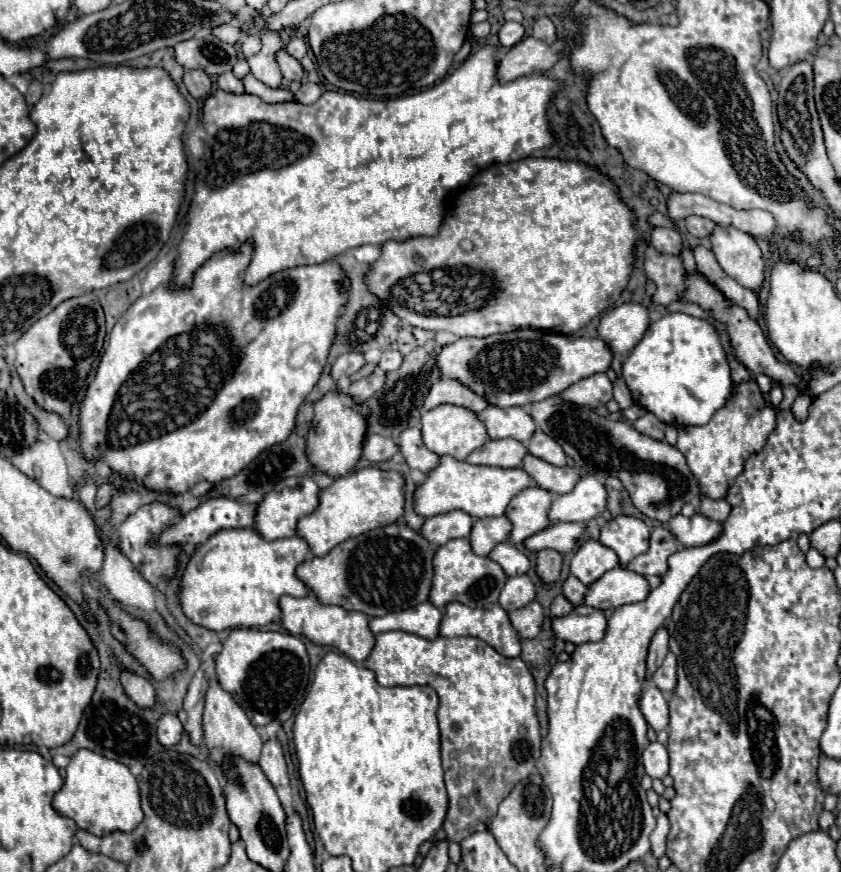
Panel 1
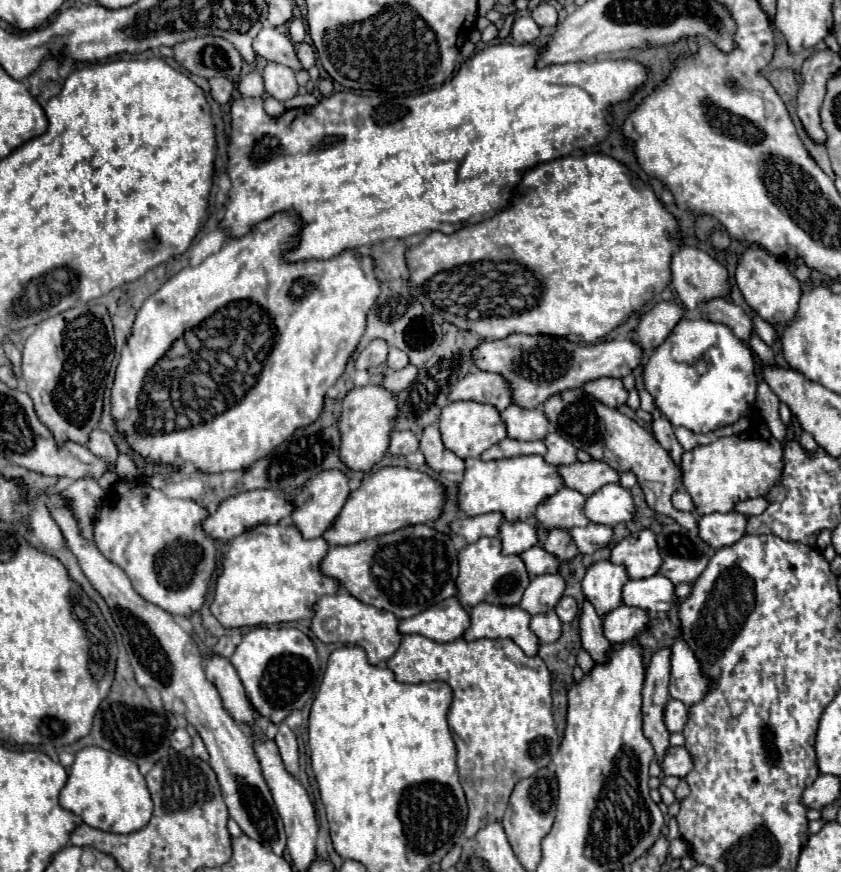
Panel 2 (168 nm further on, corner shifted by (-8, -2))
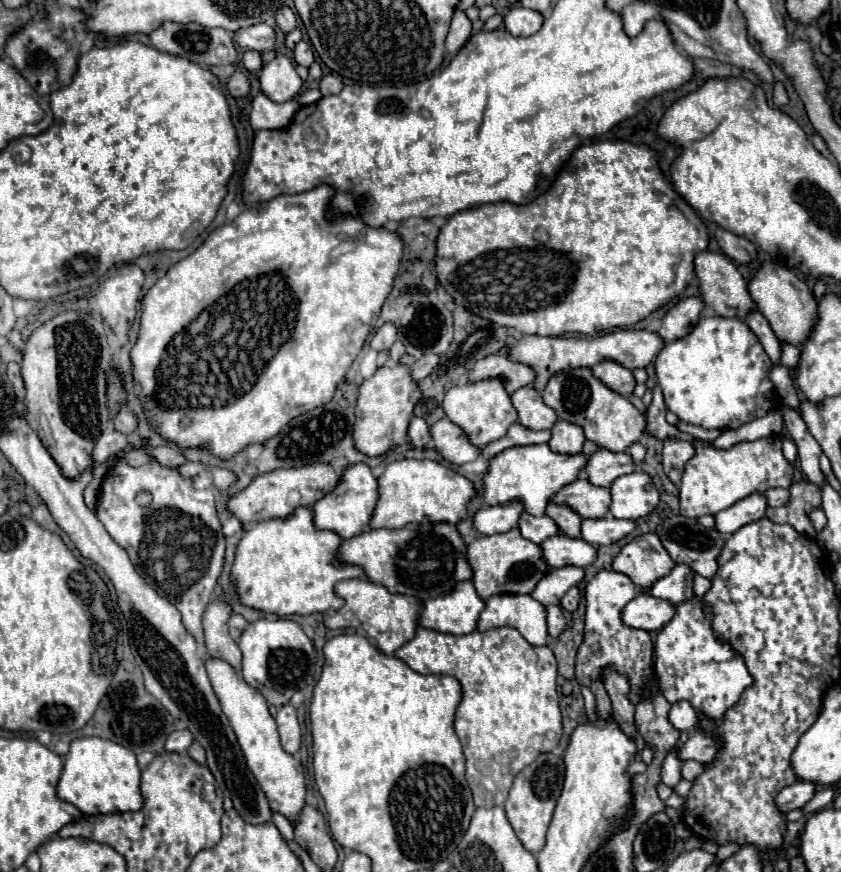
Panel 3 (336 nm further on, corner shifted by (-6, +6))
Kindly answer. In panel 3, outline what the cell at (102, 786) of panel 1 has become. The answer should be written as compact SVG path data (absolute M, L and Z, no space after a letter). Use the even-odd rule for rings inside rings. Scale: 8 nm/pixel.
M76 738L64 758L60 776L60 800L74 804L82 814L138 812L144 804L140 794L140 768L134 752L102 738Z

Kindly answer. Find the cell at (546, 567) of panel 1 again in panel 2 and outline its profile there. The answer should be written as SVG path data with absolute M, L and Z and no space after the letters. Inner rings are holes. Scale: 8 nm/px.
M552 528L548 532L544 548L550 554L558 556L562 562L568 562L578 554L578 548L576 548L576 544L574 544L574 540L566 528Z

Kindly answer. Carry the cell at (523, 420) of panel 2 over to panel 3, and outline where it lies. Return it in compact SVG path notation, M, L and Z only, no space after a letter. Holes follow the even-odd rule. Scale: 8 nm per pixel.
M524 386L512 394L512 406L518 412L518 422L530 430L548 430L556 422L556 412L544 404L542 394Z

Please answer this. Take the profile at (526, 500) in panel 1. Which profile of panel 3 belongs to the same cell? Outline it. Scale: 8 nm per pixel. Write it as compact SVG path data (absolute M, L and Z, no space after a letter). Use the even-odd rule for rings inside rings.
M578 478L560 488L552 502L574 508L582 518L602 518L610 506L610 492L608 488L592 486L586 478Z

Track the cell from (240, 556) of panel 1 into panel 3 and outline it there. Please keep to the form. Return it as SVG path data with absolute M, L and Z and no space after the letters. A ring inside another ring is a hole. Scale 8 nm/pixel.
M296 508L286 518L258 522L246 530L236 546L230 580L236 584L238 600L264 614L308 616L314 612L338 610L342 598L334 594L334 584L346 578L360 578L362 568L338 564L334 552L340 536L330 530L316 530L310 508Z

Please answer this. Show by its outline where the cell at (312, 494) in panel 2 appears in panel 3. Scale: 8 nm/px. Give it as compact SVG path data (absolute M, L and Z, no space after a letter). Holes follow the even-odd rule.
M354 464L348 466L336 484L336 488L328 494L324 494L316 504L312 504L314 512L314 526L318 530L332 530L340 538L350 538L368 528L368 520L374 512L374 504L378 500L378 486L376 478L372 476L370 468L366 464Z

